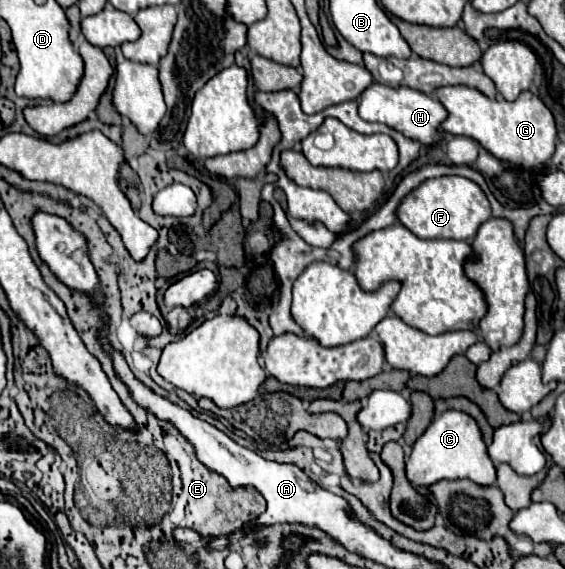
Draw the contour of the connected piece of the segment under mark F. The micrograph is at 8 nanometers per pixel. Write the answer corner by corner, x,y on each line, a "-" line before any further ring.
437,177
411,191
397,209
397,219
421,239
471,241
477,229
491,217
491,207
477,183
465,177

